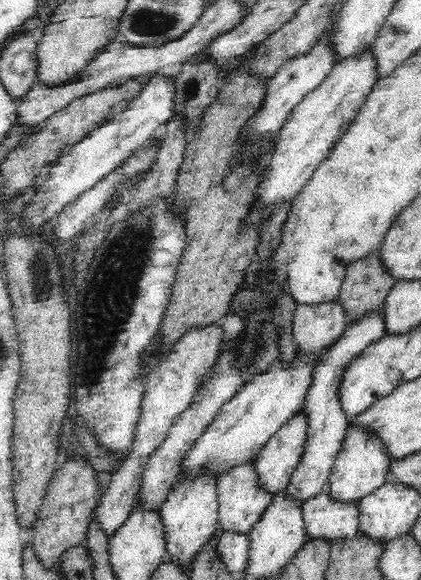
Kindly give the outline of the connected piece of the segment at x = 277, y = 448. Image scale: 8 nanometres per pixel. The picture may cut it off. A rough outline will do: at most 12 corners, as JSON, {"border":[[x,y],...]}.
{"border":[[306,409],[268,439],[255,461],[270,494],[286,490],[302,459]]}

